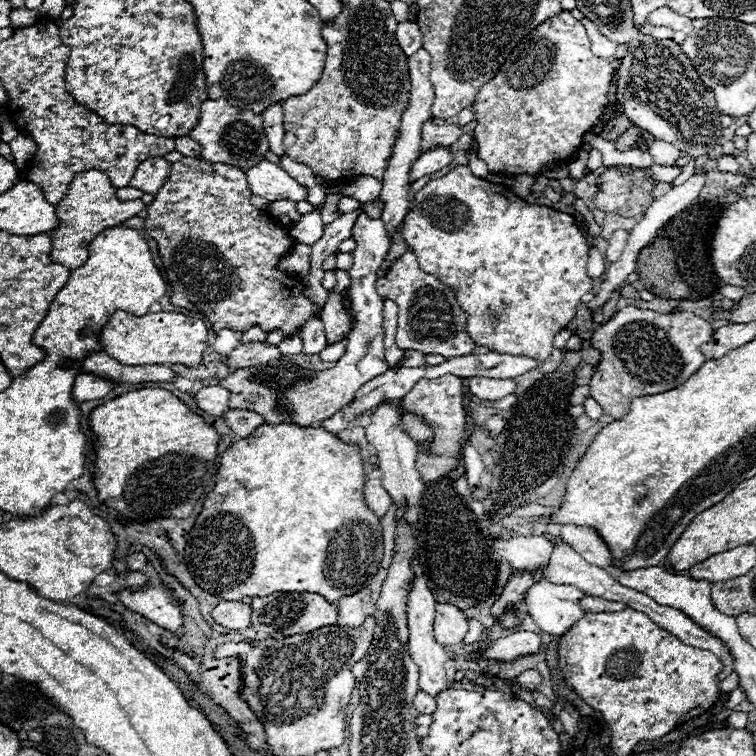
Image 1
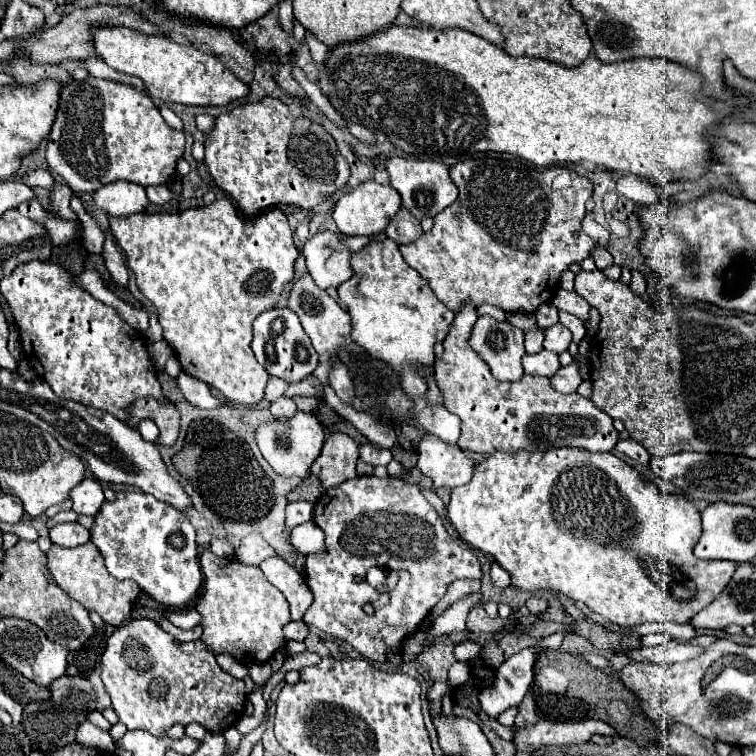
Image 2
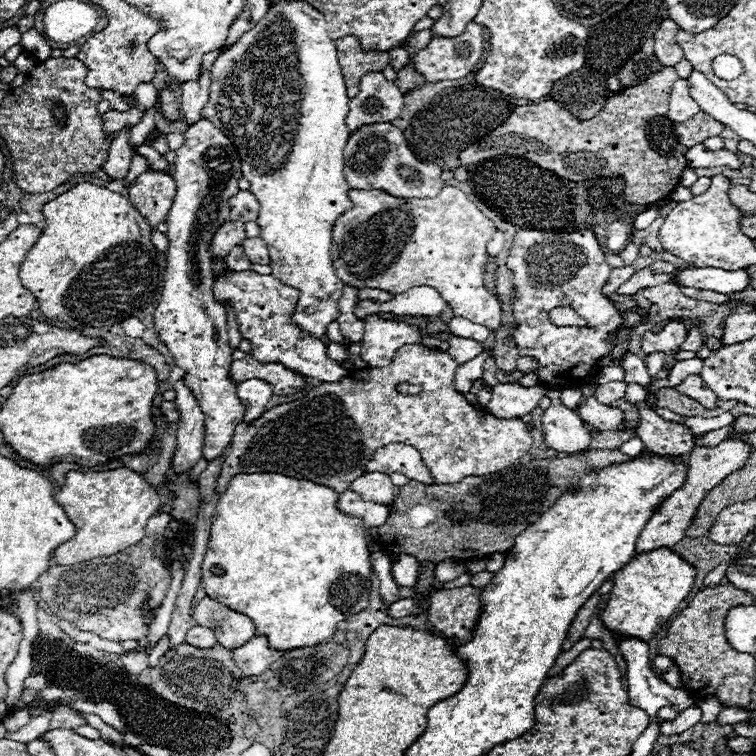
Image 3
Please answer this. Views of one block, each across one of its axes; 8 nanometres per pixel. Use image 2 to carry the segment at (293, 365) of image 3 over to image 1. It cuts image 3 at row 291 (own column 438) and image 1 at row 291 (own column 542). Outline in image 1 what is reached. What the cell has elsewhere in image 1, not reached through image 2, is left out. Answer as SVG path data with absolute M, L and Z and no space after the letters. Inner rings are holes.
M182 158L174 162L166 184L154 196L152 204L148 204L144 230L158 242L170 304L202 312L210 320L214 332L222 328L246 332L252 324L256 324L264 332L278 328L284 336L302 328L304 322L318 312L304 296L302 280L286 276L276 268L278 260L292 248L292 238L284 232L276 218L250 204L252 192L248 188L246 174L240 168L212 164L202 158Z

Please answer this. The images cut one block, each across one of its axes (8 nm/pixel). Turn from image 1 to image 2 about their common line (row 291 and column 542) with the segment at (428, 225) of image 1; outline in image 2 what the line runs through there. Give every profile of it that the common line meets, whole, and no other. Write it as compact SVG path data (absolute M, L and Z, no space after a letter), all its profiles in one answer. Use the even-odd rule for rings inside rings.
M550 448L546 452L502 452L496 450L488 460L480 462L474 470L474 476L468 484L458 486L452 490L450 504L448 504L448 518L454 524L456 532L464 542L468 542L472 548L482 550L484 554L492 556L508 574L512 580L512 586L524 592L562 592L572 602L582 602L588 610L604 616L612 624L618 626L638 626L644 622L690 622L694 614L698 614L706 604L710 604L720 590L730 582L736 562L704 562L698 560L692 550L702 534L700 524L700 512L692 506L690 500L686 500L680 494L664 494L654 482L642 478L632 466L628 466L624 460L614 456L612 452L588 452L584 448Z

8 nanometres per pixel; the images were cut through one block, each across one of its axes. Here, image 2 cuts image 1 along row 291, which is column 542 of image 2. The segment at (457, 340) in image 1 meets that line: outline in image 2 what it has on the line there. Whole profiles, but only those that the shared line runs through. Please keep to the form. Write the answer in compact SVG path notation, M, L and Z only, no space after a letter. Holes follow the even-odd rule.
M470 302L460 306L460 310L456 312L456 318L450 326L450 332L444 340L444 354L442 354L442 358L436 360L436 380L444 394L444 406L462 420L462 434L458 440L460 448L480 452L480 454L492 454L494 450L512 452L518 448L544 452L552 446L556 446L556 448L578 446L578 448L586 448L590 452L610 452L618 444L620 432L614 428L614 420L604 410L596 408L596 404L590 398L584 398L576 392L562 394L562 392L554 390L550 380L544 376L524 374L524 378L518 382L500 382L500 380L492 378L488 364L484 364L484 360L468 346L468 334L472 330L476 318L478 318L476 306L472 306Z

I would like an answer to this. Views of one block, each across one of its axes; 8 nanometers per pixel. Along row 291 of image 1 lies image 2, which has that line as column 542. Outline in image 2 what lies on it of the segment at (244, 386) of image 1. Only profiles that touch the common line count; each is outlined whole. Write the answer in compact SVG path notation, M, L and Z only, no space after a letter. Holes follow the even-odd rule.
M542 350L538 354L526 354L522 358L522 366L524 366L526 374L536 374L536 376L550 378L560 368L560 362L558 362L558 354Z

